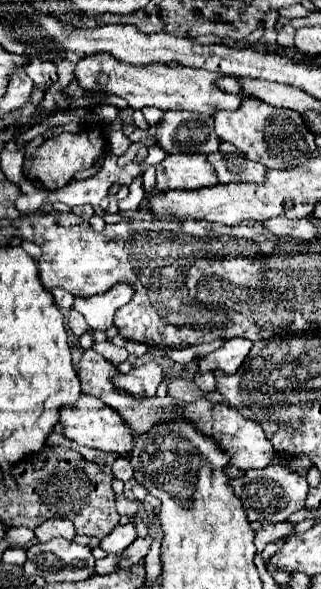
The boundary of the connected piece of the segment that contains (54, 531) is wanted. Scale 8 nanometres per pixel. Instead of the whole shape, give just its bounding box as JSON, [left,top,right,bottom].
[35,518,75,542]

